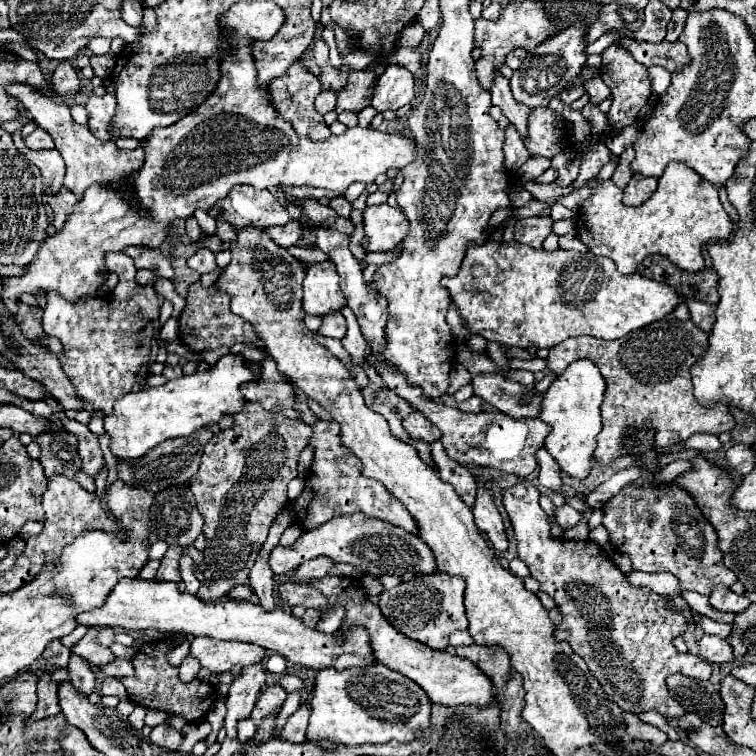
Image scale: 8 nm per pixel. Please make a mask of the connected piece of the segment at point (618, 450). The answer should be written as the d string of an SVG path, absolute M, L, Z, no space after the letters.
M667 316L645 328L631 332L619 340L597 340L593 336L577 336L557 344L549 350L547 368L559 376L565 368L577 358L591 360L603 380L607 382L605 400L601 404L603 430L597 436L595 462L611 464L621 456L629 454L629 448L623 446L623 438L629 428L653 428L657 448L669 448L687 440L691 434L721 434L735 428L735 418L731 416L725 404L713 404L713 408L701 408L693 400L691 384L691 366L705 352L707 334L693 324L693 320L675 320Z

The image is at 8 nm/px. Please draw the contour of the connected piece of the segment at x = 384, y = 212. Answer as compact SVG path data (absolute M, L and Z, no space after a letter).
M389 204L367 206L363 210L363 228L365 236L361 246L365 252L385 252L395 248L407 234L409 222L405 214Z

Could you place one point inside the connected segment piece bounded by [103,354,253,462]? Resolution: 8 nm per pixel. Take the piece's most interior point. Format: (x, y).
(140, 420)

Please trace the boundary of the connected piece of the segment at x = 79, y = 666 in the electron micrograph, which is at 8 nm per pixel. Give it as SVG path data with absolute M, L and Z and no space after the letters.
M71 656L71 662L69 662L67 670L69 670L71 682L77 686L77 690L83 696L89 696L95 690L95 674L85 660L81 660L79 656Z

